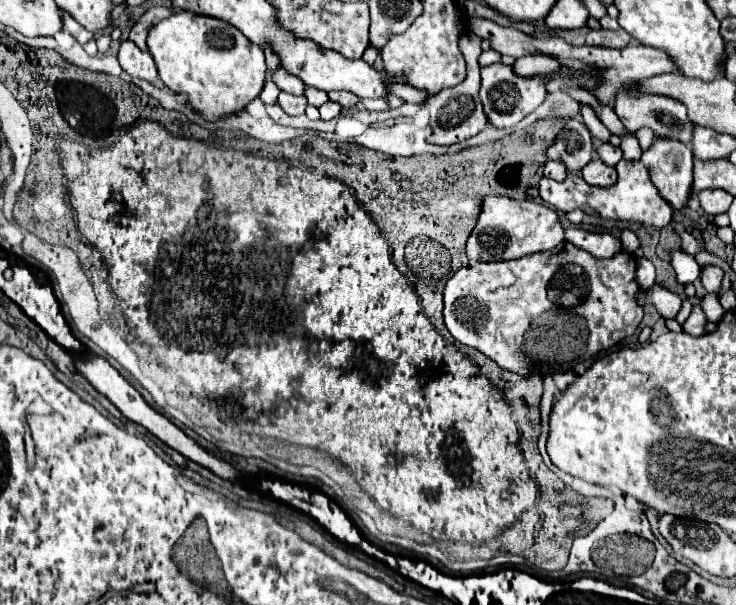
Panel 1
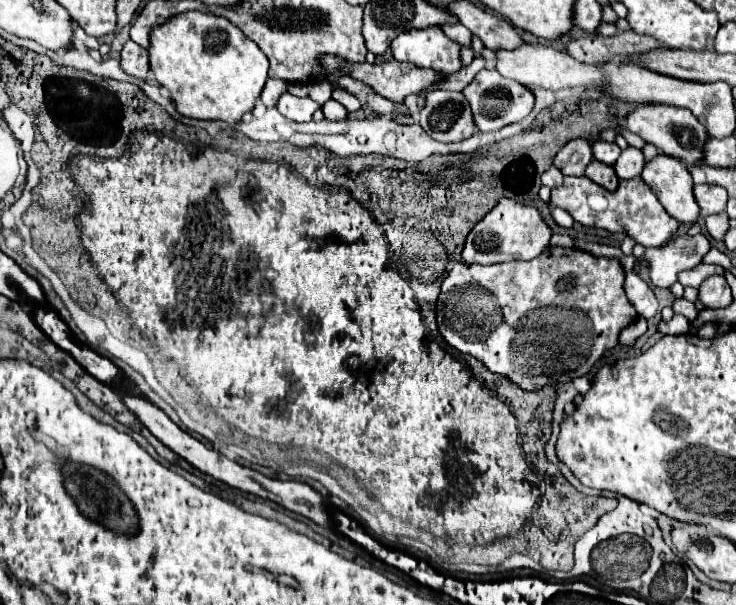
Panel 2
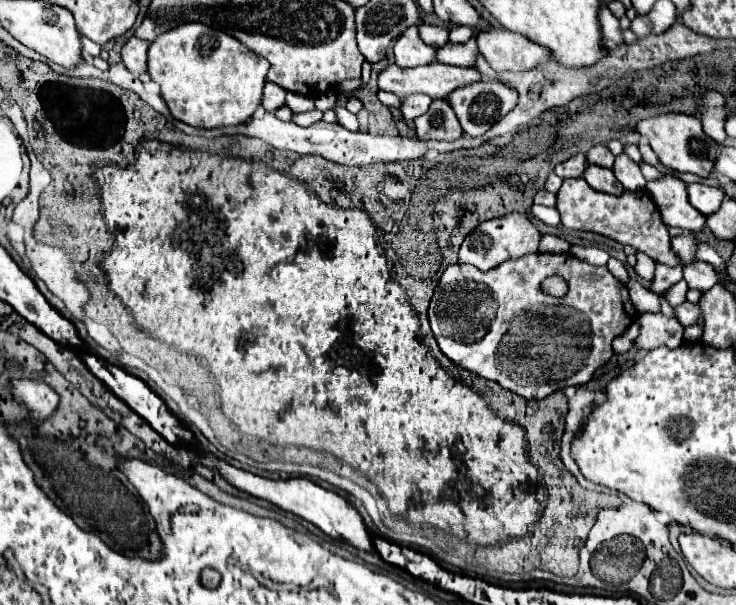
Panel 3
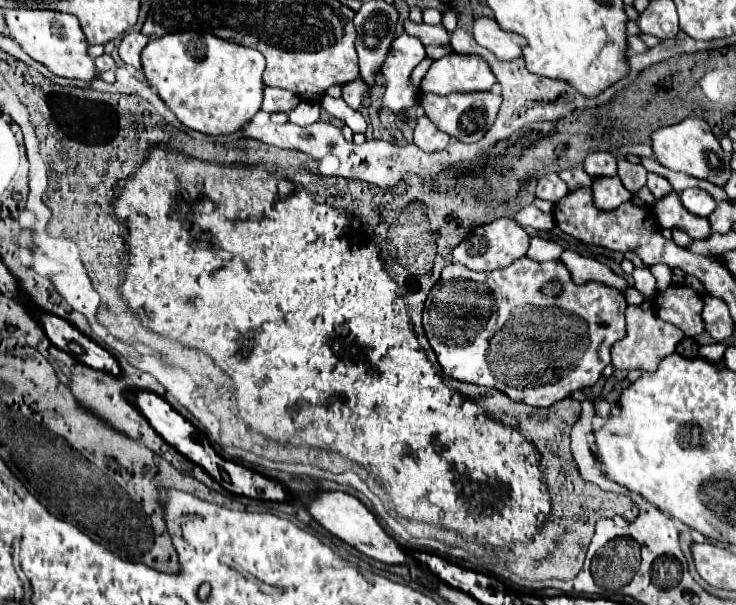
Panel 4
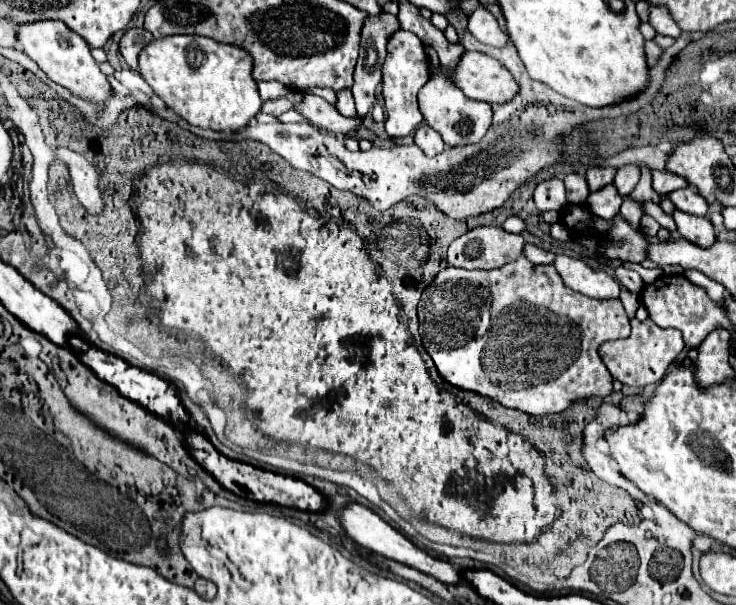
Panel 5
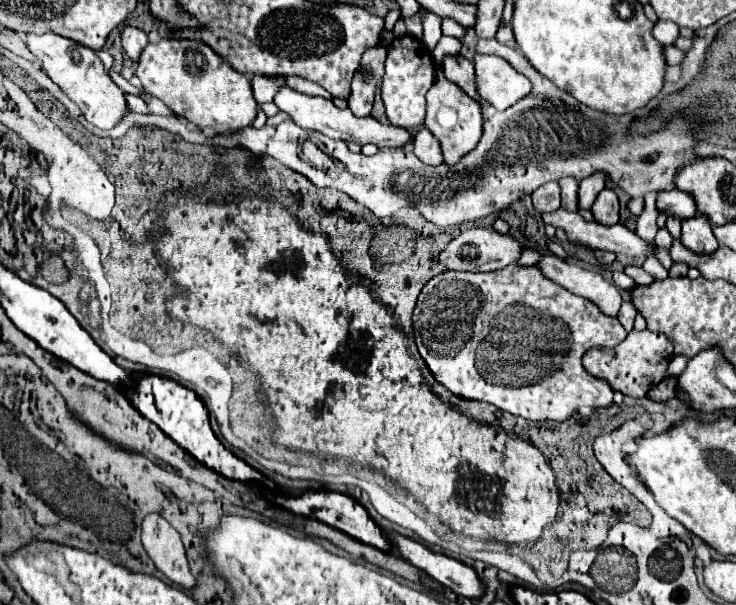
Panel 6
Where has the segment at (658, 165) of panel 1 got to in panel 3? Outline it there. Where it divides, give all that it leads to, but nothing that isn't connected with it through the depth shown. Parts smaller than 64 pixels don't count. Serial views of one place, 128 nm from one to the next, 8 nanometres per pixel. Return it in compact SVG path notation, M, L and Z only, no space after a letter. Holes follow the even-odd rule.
M662 174L646 184L646 192L652 196L656 206L660 206L662 218L668 226L698 232L706 224L706 216L690 204L686 188L688 184L674 174Z

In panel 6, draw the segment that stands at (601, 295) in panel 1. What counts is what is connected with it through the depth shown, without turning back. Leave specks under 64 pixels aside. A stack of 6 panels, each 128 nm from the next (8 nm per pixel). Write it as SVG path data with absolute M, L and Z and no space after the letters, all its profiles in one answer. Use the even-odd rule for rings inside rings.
M508 264L494 272L446 270L422 288L412 320L420 356L434 378L460 398L490 402L532 422L564 422L580 408L606 408L612 404L612 386L608 380L588 374L582 366L582 356L592 346L612 348L620 344L628 332L618 318L606 316L594 302L552 282L538 266Z

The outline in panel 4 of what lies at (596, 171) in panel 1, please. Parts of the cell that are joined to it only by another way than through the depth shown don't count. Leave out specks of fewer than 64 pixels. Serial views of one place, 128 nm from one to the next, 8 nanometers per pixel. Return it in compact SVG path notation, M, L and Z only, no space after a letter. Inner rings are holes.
M606 176L596 178L592 182L592 192L594 192L596 206L604 208L604 210L618 208L620 204L624 204L626 200L632 198L632 194L622 186L618 176L614 176L614 178L606 178Z

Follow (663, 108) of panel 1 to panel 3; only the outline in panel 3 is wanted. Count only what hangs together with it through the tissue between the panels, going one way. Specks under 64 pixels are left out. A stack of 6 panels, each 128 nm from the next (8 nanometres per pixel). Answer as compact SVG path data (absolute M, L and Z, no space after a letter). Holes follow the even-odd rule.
M668 112L668 114L658 114L646 120L640 120L636 126L638 134L648 140L652 150L656 152L658 160L674 170L674 172L692 172L702 178L706 178L714 170L714 160L718 154L718 144L704 134L702 124L696 116L688 114L678 114L678 112Z

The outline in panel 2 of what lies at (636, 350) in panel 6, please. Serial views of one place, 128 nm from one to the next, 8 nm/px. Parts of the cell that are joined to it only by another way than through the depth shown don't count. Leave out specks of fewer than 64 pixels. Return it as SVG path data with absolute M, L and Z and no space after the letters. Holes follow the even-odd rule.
M674 314L670 322L660 322L658 332L662 334L686 334L688 332L688 320L682 314Z

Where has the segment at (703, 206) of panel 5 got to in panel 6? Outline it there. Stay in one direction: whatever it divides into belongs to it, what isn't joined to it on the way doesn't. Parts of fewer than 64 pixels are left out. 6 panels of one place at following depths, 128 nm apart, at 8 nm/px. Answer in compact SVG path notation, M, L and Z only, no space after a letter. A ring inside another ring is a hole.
M678 188L662 190L658 194L656 206L658 206L658 210L662 210L666 214L674 214L678 218L692 218L698 212L694 198L688 192L684 192L684 190L680 192Z

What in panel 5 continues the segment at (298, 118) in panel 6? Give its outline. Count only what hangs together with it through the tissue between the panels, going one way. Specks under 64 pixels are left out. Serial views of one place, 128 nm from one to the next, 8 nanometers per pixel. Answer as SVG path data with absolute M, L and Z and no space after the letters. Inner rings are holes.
M312 94L304 96L298 112L302 112L310 120L310 124L316 124L316 128L324 128L324 130L334 132L334 134L348 134L352 130L358 130L362 124L362 120L358 116L356 118L344 118L324 98L312 96Z

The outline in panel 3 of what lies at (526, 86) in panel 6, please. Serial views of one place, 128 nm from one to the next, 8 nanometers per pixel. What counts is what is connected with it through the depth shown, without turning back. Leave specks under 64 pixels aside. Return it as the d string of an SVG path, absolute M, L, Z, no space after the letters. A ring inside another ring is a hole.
M440 62L414 68L400 68L390 64L378 74L378 88L396 94L404 102L410 94L416 92L430 98L448 96L456 88L476 80L480 80L480 72L476 68L460 68Z

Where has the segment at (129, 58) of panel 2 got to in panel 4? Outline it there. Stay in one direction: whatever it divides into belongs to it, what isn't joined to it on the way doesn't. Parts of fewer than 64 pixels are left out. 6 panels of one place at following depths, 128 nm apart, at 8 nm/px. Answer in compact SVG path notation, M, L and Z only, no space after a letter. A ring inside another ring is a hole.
M130 32L122 38L122 44L118 48L120 52L120 58L128 64L128 66L134 66L136 70L142 70L142 62L140 62L140 54L142 50L146 48L148 44L148 38L140 32Z

